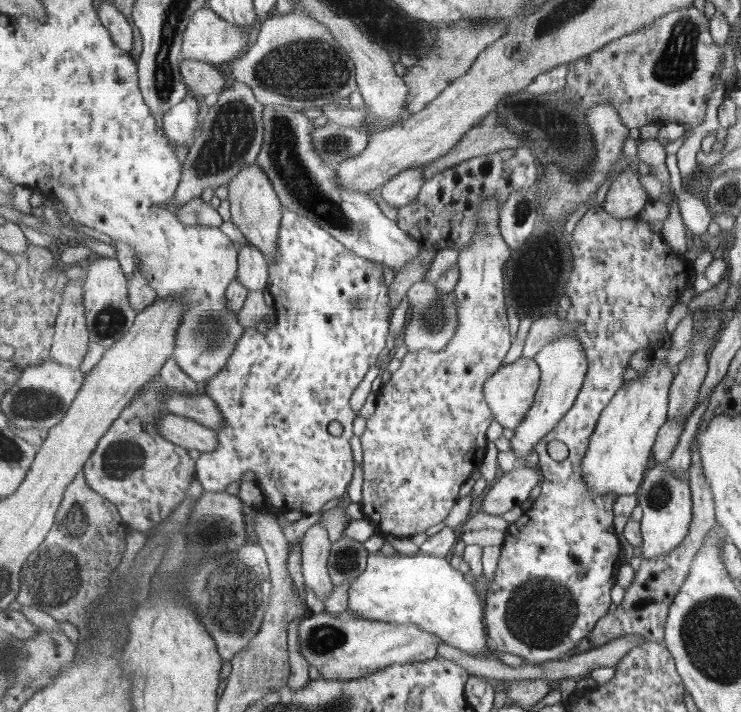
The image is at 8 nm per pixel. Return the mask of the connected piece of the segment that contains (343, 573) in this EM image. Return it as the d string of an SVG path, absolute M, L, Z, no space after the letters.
M342 536L332 544L329 558L329 574L334 585L345 580L353 581L367 569L369 552L363 542L357 542L349 536Z

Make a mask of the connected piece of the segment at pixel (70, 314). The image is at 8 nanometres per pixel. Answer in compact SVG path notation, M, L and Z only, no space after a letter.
M69 280L64 292L62 311L57 319L51 356L55 362L73 369L81 363L89 350L89 330L85 316L84 282Z

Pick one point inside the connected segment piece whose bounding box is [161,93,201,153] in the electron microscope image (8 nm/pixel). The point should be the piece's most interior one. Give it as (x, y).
(180, 122)

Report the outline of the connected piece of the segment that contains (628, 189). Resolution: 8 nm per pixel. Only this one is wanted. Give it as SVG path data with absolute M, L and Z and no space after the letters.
M623 170L606 192L603 208L617 219L633 219L651 200L639 173Z

